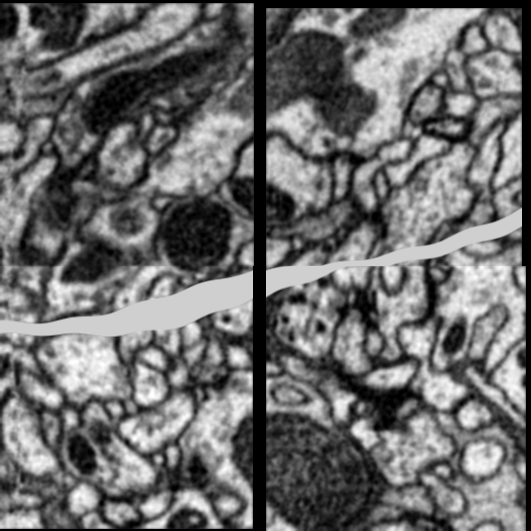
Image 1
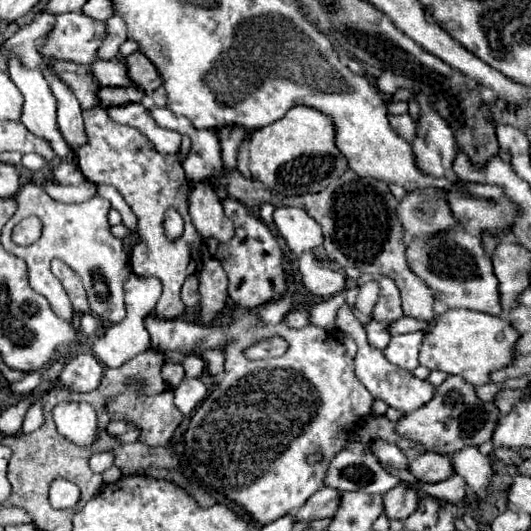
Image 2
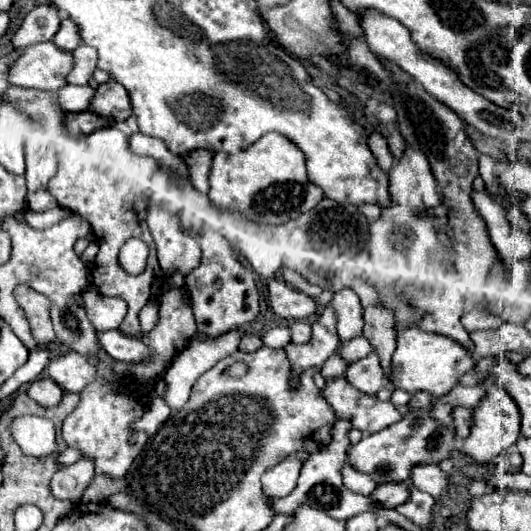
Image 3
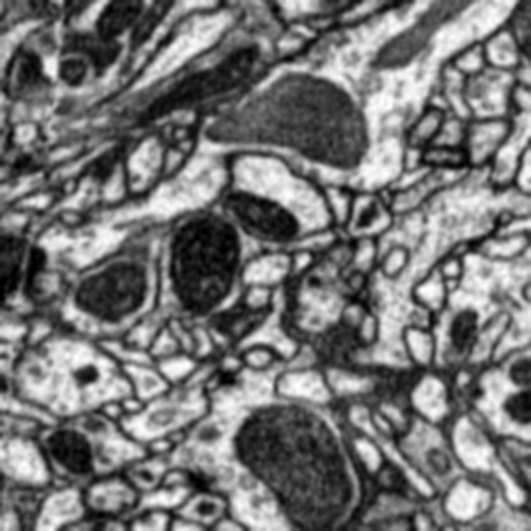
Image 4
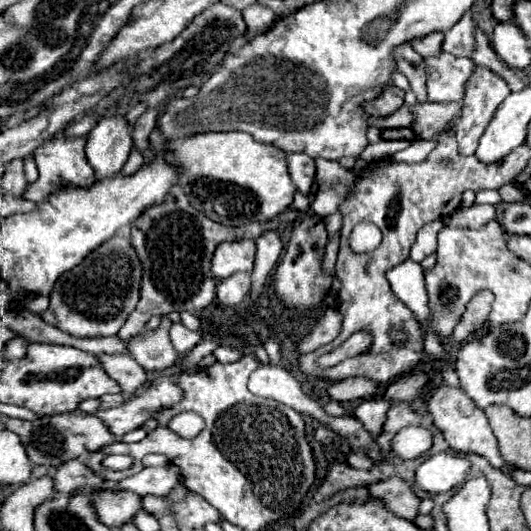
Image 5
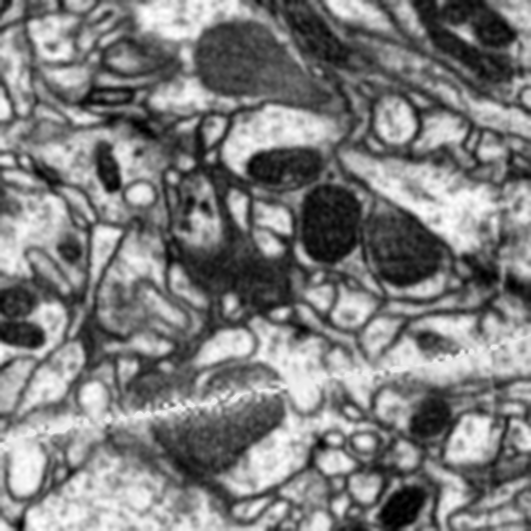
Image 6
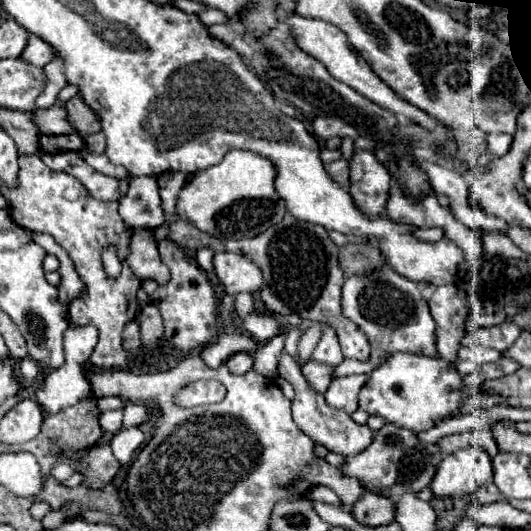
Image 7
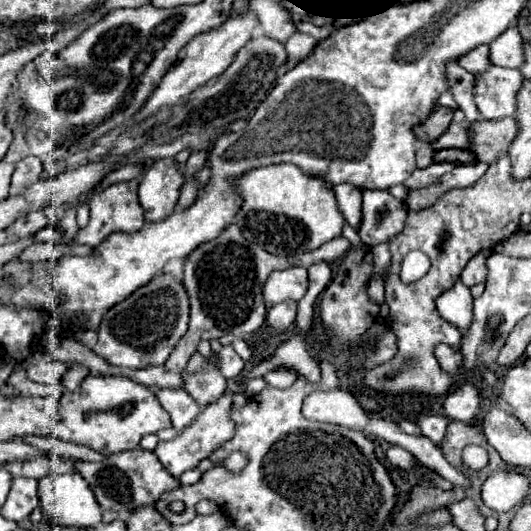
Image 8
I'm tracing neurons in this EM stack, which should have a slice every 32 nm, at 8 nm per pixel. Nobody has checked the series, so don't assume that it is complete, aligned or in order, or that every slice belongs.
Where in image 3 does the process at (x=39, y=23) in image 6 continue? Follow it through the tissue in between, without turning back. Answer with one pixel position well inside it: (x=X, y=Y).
(x=43, y=67)

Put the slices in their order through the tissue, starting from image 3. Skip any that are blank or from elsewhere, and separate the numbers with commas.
3, 1, 2, 7, 4, 8, 5, 6

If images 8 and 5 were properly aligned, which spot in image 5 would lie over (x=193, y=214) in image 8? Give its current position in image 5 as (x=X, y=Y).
(x=140, y=178)

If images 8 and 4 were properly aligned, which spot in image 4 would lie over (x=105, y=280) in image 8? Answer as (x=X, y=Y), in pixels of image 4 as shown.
(x=81, y=247)

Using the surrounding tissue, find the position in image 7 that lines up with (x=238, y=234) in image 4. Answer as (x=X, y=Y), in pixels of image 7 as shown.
(x=268, y=238)

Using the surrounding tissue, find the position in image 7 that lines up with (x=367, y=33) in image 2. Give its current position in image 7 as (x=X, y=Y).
(x=303, y=78)

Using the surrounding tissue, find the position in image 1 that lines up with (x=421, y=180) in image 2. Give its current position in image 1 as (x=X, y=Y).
(x=133, y=189)

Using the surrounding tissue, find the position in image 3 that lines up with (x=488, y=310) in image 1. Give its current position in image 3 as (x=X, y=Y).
(x=32, y=287)

